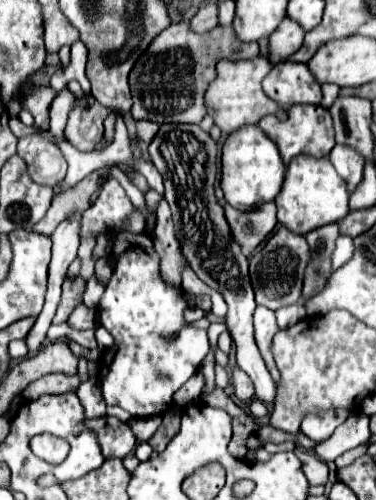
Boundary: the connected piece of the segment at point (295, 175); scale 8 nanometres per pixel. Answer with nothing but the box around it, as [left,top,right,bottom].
[275,156,349,236]

